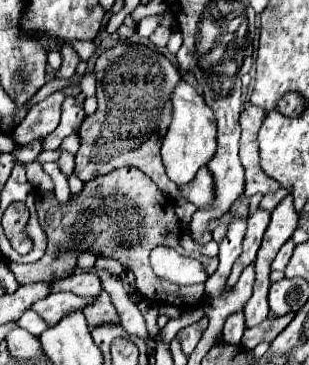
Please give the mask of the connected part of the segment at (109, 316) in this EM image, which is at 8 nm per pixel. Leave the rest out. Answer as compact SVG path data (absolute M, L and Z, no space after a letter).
M101 292L99 298L97 298L97 304L87 306L87 308L83 310L83 314L85 314L87 324L89 324L91 328L97 326L97 324L119 322L119 316L117 316L117 312L115 312L115 308L113 308L113 304L111 304L111 298L109 298L109 294L105 294L105 292Z

